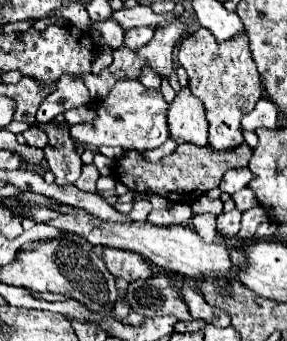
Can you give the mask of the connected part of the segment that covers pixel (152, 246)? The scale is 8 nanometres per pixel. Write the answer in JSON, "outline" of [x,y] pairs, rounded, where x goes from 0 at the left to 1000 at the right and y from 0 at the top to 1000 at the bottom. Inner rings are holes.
{"outline":[[[199,610],[199,616],[213,622],[213,633],[206,633],[206,645],[178,645],[178,663],[254,680],[317,716],[477,739],[491,757],[505,757],[512,768],[526,768],[568,792],[617,798],[652,815],[707,815],[714,804],[784,809],[805,792],[805,757],[798,757],[791,727],[777,716],[714,716],[672,669],[652,669],[652,663],[561,669],[561,663],[533,663],[519,651],[373,657],[373,651],[352,651],[345,639],[303,633],[303,622],[268,622],[261,610]]]}

